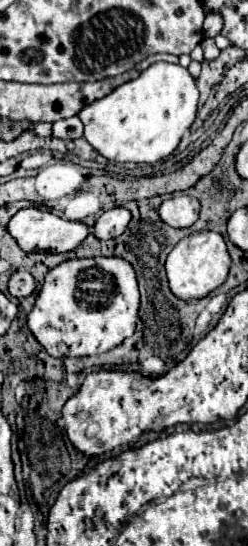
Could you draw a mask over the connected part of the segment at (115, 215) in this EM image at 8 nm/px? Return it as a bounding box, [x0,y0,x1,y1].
[94,207,130,239]

